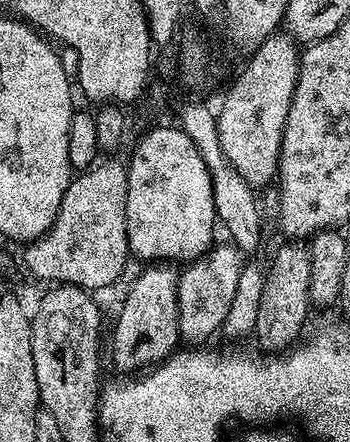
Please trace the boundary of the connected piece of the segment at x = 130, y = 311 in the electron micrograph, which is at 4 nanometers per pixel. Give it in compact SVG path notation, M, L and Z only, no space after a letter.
M154 263L146 269L130 285L126 298L122 301L122 314L114 325L114 342L110 345L110 353L114 356L114 365L130 375L133 369L146 371L155 365L161 365L180 345L178 332L178 273L169 264Z

